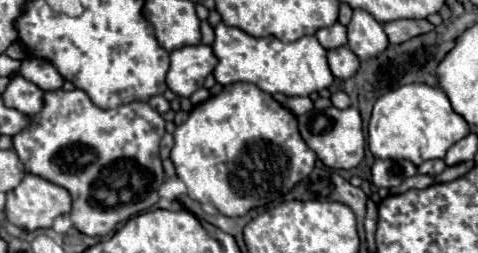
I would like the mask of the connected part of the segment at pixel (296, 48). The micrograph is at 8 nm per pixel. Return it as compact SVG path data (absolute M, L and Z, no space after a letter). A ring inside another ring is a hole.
M219 22L215 26L213 52L219 58L213 76L223 86L251 82L267 94L281 92L285 96L309 96L311 92L319 92L333 84L333 74L327 64L327 50L315 36L303 36L295 42L281 42L275 36L255 38L239 28Z

